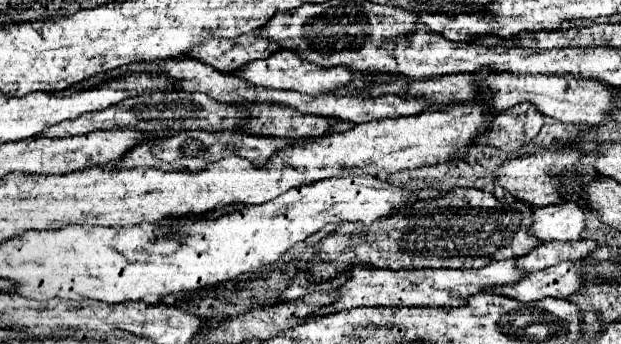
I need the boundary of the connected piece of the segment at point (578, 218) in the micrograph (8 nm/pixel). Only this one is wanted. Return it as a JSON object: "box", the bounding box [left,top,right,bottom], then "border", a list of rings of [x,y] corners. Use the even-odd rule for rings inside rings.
{"box":[532,202,586,242],"border":[[[576,202],[534,208],[532,228],[542,242],[582,240],[582,232],[586,230],[586,212]]]}

